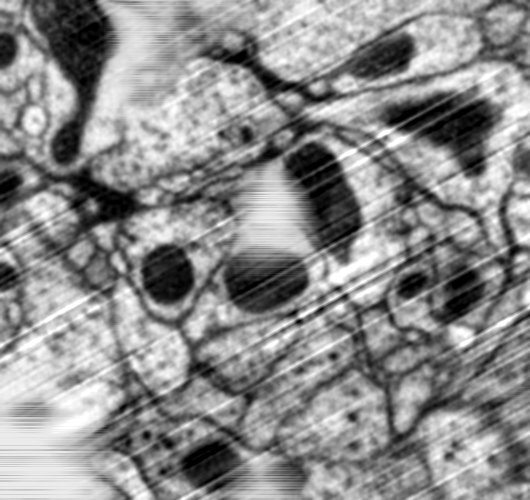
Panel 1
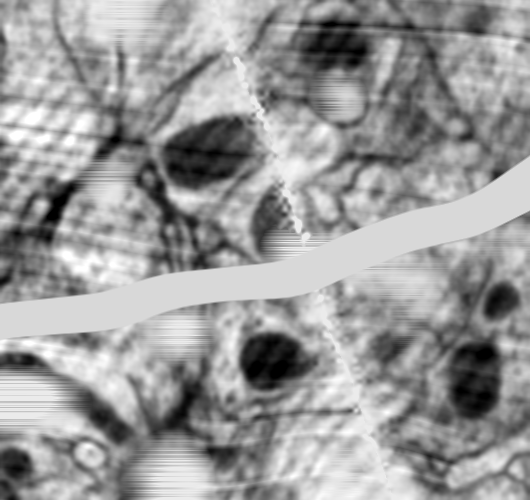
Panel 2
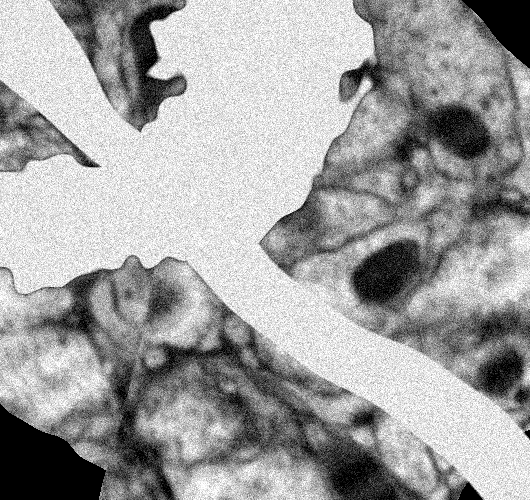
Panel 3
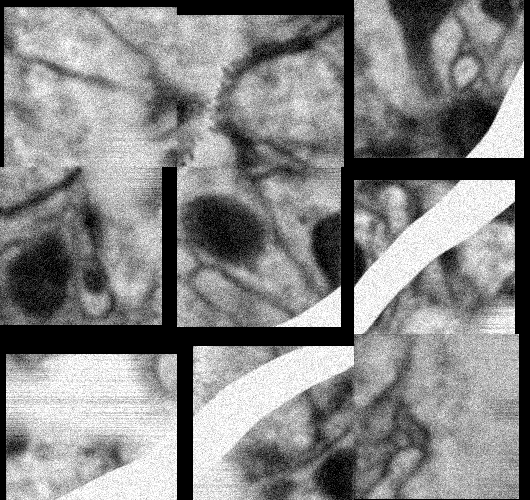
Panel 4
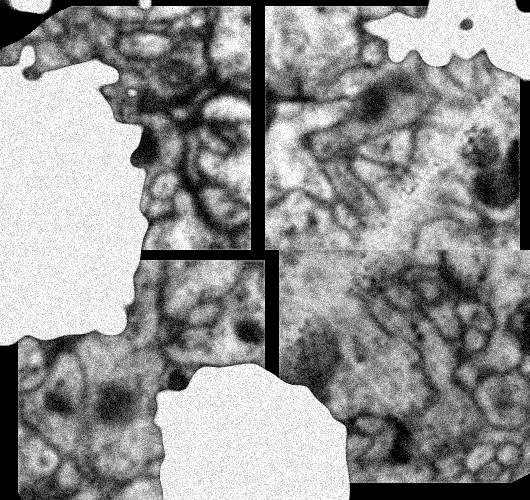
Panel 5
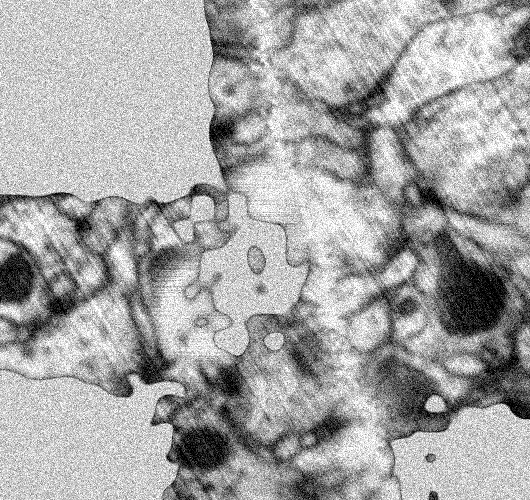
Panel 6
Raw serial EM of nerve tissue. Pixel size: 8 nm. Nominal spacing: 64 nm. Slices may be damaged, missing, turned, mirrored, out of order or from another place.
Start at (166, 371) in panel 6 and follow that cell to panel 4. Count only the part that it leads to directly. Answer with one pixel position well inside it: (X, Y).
(218, 213)

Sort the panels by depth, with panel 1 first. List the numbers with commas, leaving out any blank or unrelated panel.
1, 2, 4, 3, 6, 5

